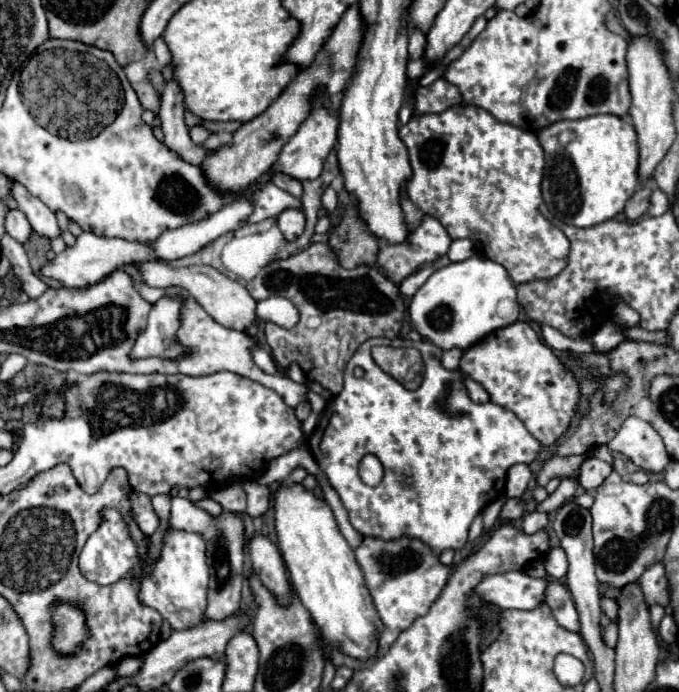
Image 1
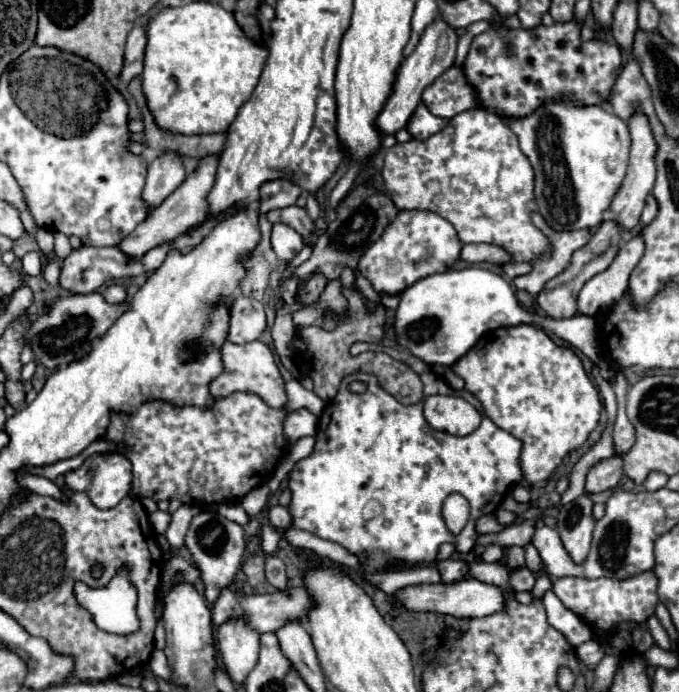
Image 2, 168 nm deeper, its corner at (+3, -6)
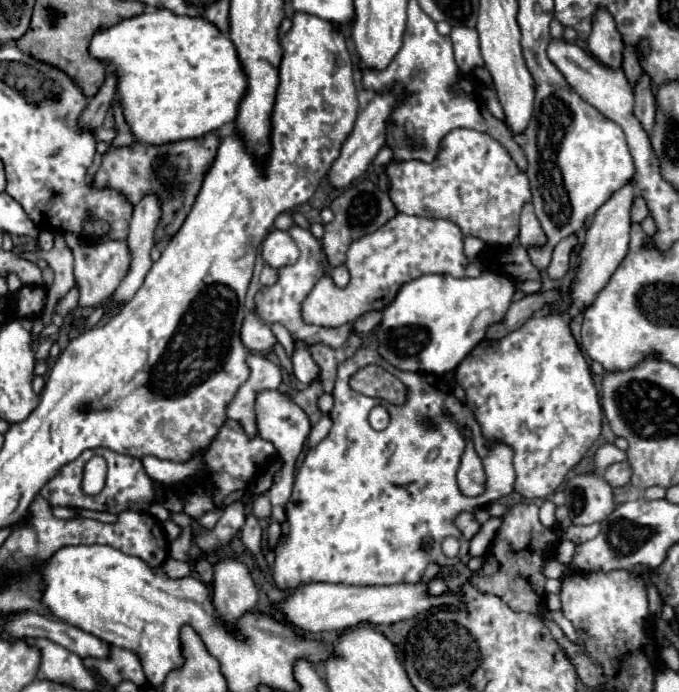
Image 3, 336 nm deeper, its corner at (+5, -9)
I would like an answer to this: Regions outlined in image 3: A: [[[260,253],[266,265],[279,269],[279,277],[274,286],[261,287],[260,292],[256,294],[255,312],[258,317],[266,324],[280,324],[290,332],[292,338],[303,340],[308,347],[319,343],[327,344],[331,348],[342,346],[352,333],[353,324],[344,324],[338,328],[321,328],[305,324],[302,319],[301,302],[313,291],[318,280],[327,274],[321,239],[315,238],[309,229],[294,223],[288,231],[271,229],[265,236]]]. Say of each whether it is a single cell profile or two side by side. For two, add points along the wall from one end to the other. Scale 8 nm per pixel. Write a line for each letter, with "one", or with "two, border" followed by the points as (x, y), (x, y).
A: two, border (288, 231), (287, 233), (297, 245), (299, 255), (293, 263), (284, 265), (279, 269)

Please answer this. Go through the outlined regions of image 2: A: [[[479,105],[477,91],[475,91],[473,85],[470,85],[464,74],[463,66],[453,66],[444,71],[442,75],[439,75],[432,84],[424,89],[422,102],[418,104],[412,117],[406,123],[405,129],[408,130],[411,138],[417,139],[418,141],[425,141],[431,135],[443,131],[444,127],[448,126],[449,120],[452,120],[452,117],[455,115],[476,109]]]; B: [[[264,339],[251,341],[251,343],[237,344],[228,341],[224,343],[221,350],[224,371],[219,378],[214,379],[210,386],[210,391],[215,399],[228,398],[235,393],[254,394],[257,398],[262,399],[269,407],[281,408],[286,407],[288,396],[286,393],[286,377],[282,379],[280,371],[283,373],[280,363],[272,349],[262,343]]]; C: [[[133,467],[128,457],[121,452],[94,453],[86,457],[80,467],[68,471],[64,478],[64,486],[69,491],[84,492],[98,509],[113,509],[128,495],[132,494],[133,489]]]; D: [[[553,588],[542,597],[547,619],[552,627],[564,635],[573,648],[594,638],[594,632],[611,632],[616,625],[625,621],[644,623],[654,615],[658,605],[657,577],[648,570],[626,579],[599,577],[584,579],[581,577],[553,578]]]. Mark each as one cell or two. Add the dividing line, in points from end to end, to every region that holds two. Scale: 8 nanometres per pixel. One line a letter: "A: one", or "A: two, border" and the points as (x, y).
A: two, border (422, 101), (433, 114), (449, 119)
B: one
C: one
D: two, border (551, 590), (561, 602), (575, 612), (594, 631)

